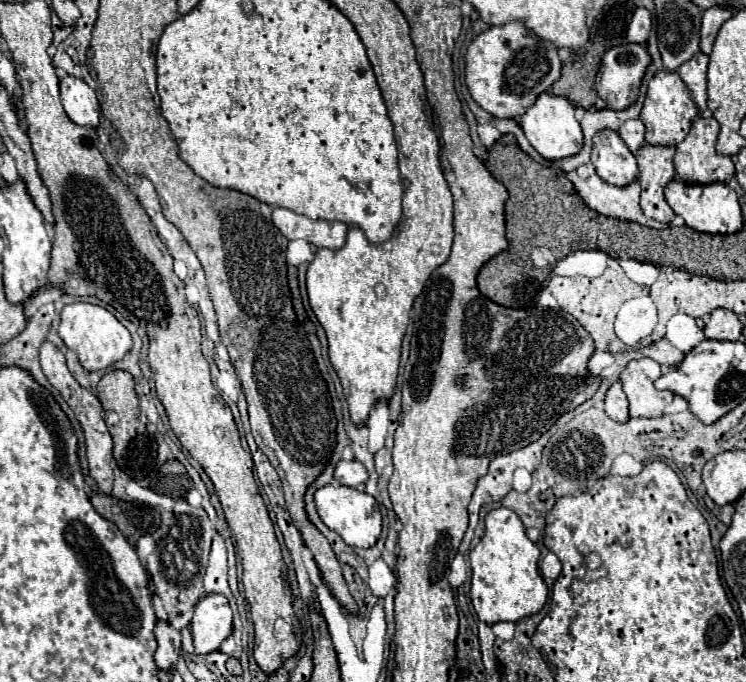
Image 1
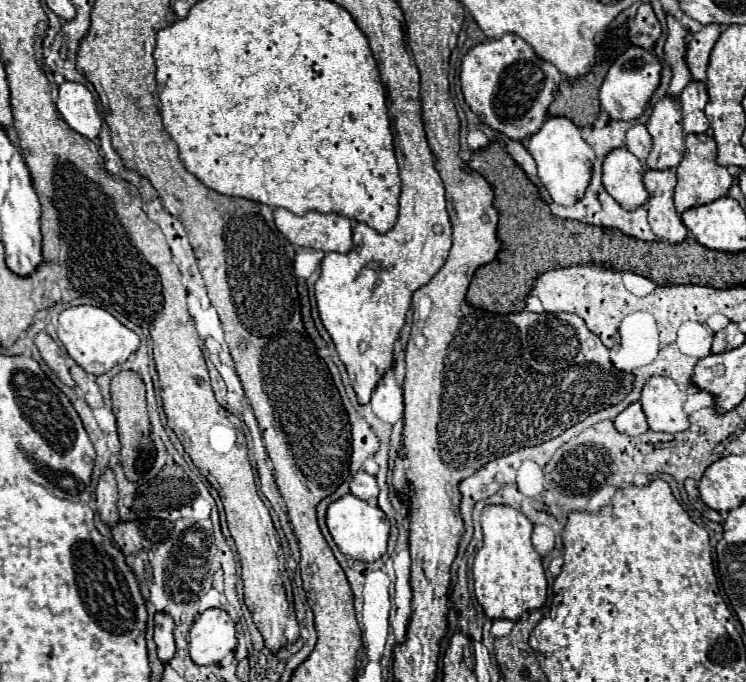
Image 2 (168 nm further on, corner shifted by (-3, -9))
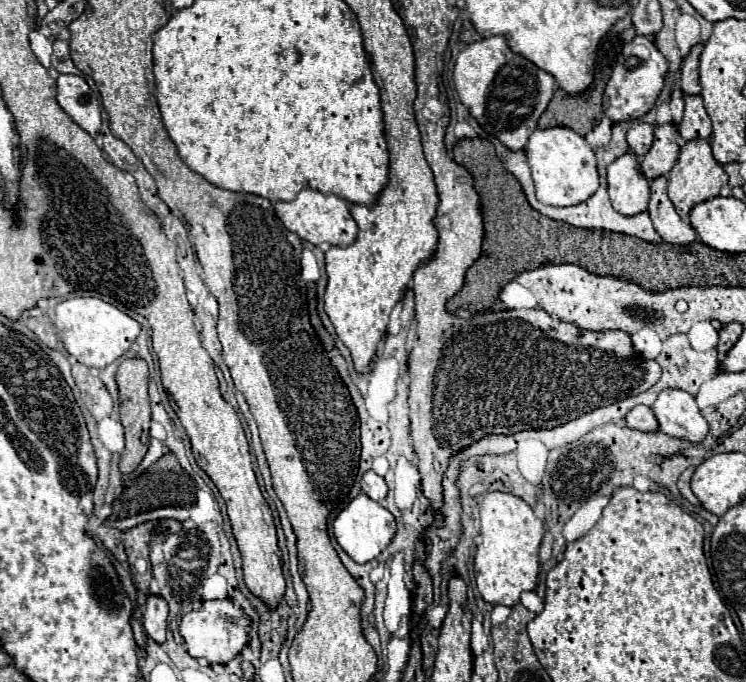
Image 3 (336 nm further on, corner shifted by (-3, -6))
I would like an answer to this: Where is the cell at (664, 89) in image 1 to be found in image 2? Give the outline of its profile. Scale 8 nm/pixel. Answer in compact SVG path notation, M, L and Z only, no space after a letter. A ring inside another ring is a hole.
M674 96L662 98L650 116L648 132L654 140L652 152L646 160L650 170L674 170L684 154L682 110L680 100Z

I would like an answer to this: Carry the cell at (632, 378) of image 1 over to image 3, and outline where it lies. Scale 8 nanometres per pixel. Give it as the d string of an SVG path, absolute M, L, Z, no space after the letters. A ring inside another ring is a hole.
M664 389L652 405L658 429L670 437L700 443L708 435L708 423L700 415L694 397L682 389Z

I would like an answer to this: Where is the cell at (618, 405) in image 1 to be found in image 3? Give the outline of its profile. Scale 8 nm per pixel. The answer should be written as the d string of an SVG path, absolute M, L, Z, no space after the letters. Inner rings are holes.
M638 405L638 407L630 409L626 415L626 425L630 429L638 429L638 431L656 431L658 429L658 421L656 421L652 409L646 405Z

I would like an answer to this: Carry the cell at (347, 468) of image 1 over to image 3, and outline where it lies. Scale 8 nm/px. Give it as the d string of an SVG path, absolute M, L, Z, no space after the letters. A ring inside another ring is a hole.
M366 471L366 473L364 473L360 487L362 487L362 491L364 491L370 499L374 499L374 501L384 499L386 493L388 493L388 487L386 487L384 479L378 477L374 471Z

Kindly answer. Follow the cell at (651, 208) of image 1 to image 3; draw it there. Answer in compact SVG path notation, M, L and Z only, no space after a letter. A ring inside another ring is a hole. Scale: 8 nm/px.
M658 177L650 181L650 219L654 223L656 233L672 245L688 245L696 239L696 231L688 221L684 221L676 211L672 201L666 195L666 177Z

